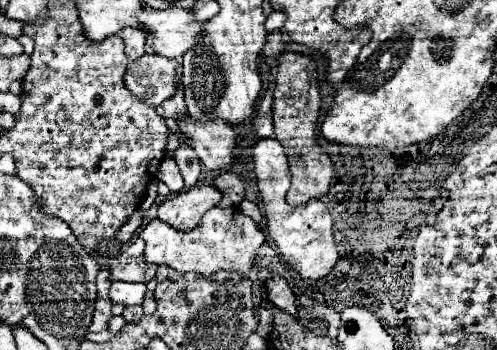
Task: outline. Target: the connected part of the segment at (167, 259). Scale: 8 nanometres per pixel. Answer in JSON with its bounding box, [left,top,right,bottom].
[139,207,265,275]

